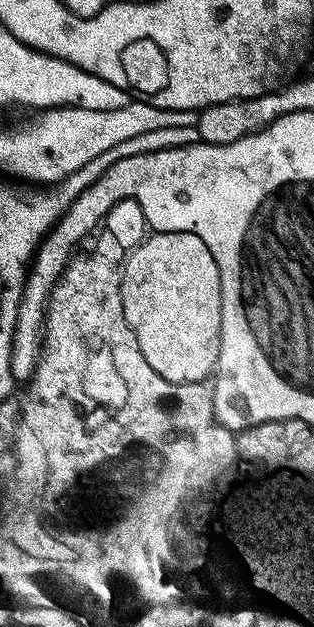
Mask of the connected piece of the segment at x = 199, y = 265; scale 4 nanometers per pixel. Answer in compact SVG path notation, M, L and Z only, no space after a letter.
M169 233L148 237L126 259L121 295L127 322L155 372L168 383L180 386L208 381L214 375L222 346L222 276L211 250L197 234Z

